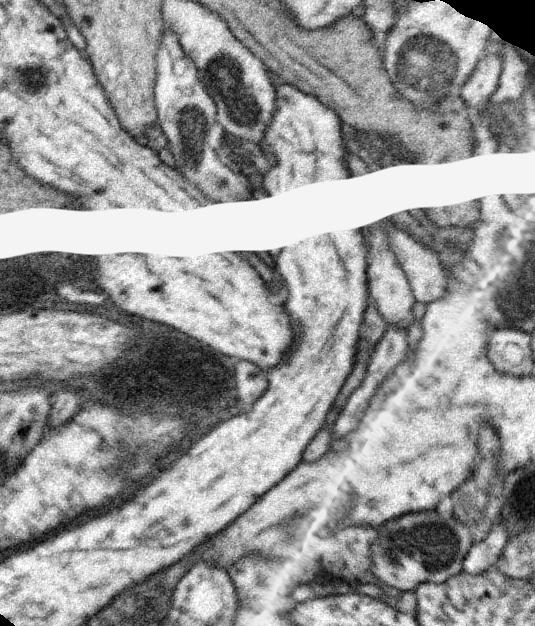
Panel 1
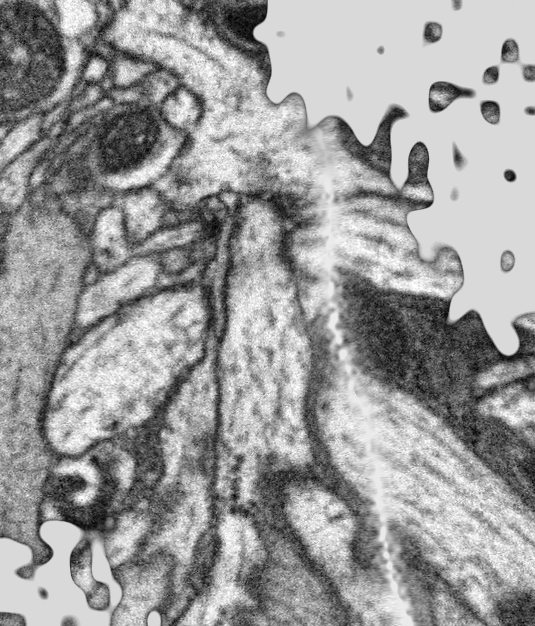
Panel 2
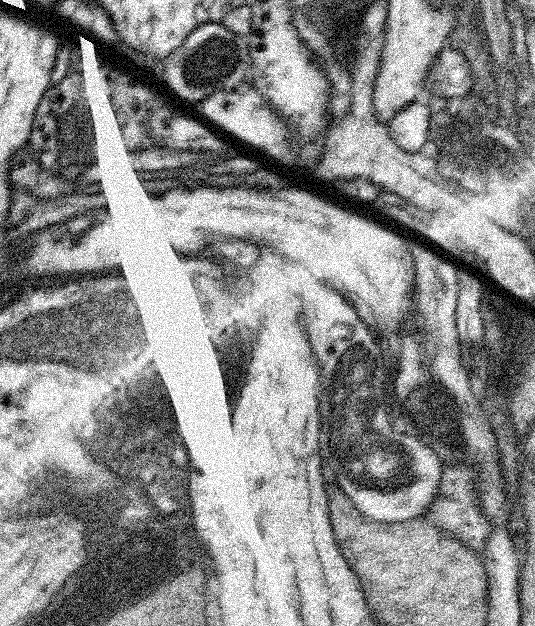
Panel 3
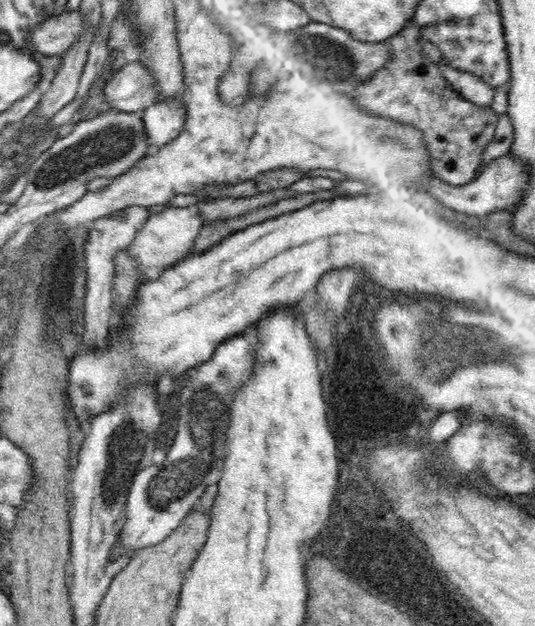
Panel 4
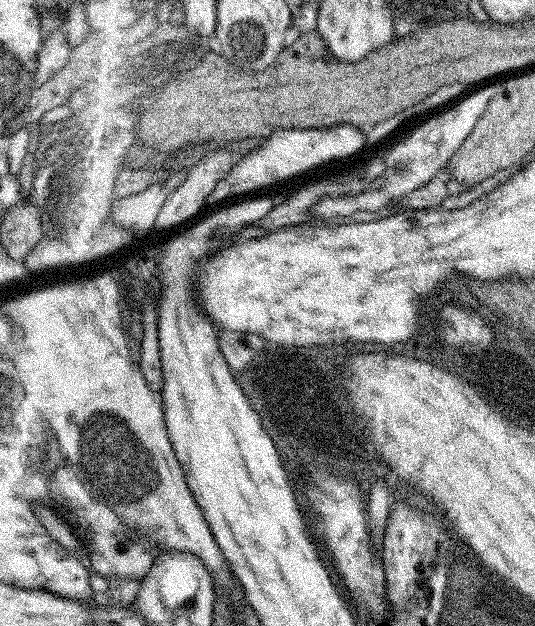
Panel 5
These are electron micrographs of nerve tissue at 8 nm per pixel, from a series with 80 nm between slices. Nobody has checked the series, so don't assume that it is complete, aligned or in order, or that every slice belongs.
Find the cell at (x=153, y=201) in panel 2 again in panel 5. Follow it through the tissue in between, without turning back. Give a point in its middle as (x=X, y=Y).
(x=140, y=212)

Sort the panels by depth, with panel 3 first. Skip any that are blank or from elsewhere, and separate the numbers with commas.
3, 4, 1, 5, 2

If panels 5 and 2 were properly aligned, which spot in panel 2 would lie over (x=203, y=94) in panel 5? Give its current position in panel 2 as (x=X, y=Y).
(x=20, y=288)

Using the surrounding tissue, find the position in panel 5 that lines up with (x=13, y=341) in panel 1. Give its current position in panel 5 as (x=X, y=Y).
(x=461, y=439)

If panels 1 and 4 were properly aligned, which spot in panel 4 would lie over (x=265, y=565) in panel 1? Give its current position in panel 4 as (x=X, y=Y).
(x=453, y=154)

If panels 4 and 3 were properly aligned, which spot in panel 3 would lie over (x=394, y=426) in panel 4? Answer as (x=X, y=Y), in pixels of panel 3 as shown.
(x=124, y=409)

